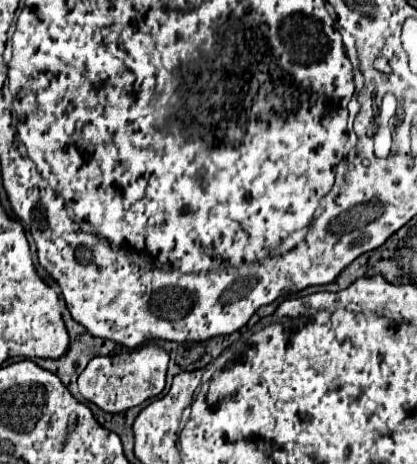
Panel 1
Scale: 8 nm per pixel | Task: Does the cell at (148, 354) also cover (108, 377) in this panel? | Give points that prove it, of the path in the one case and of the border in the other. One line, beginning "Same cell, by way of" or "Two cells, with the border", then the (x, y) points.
Same cell, by way of (128, 366)

